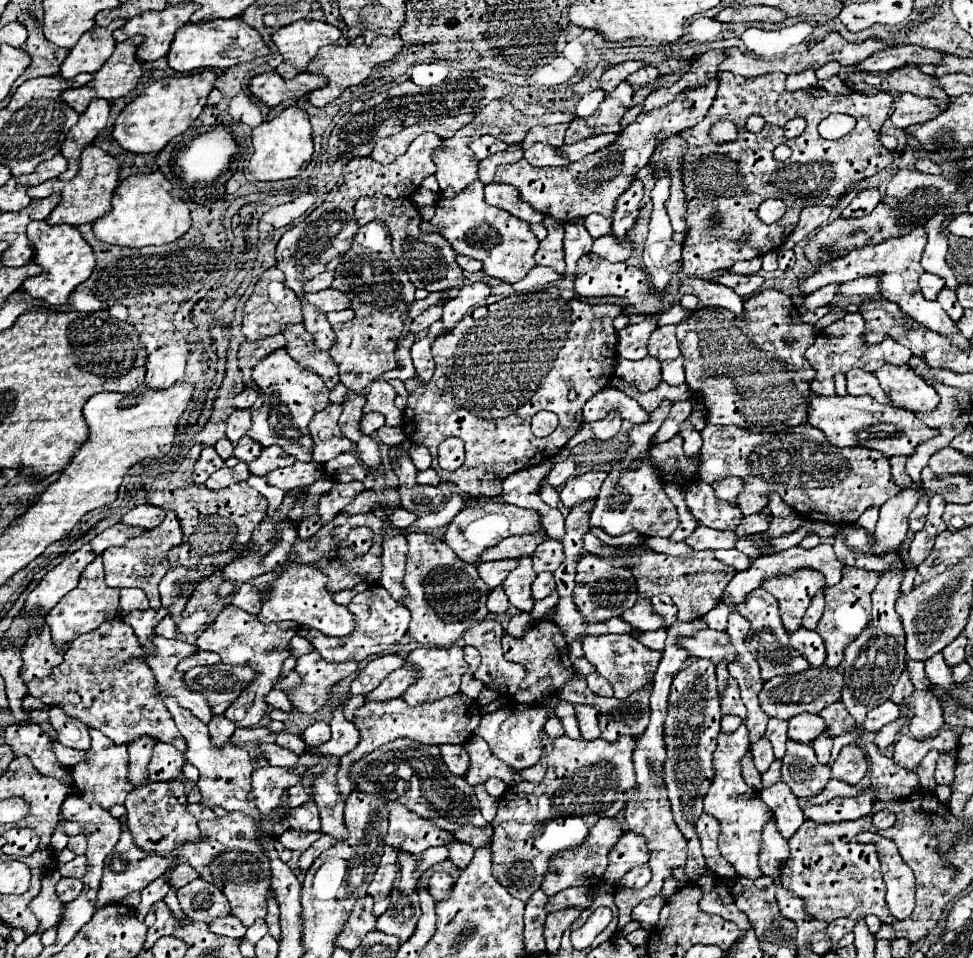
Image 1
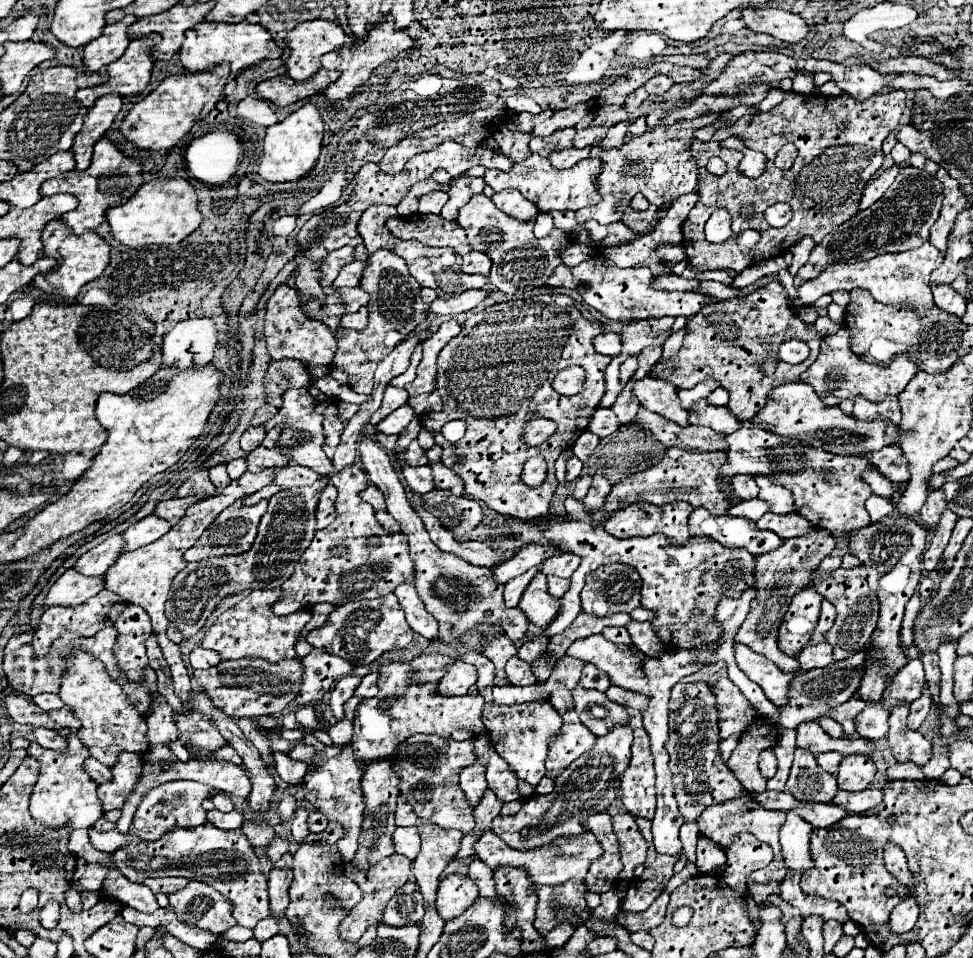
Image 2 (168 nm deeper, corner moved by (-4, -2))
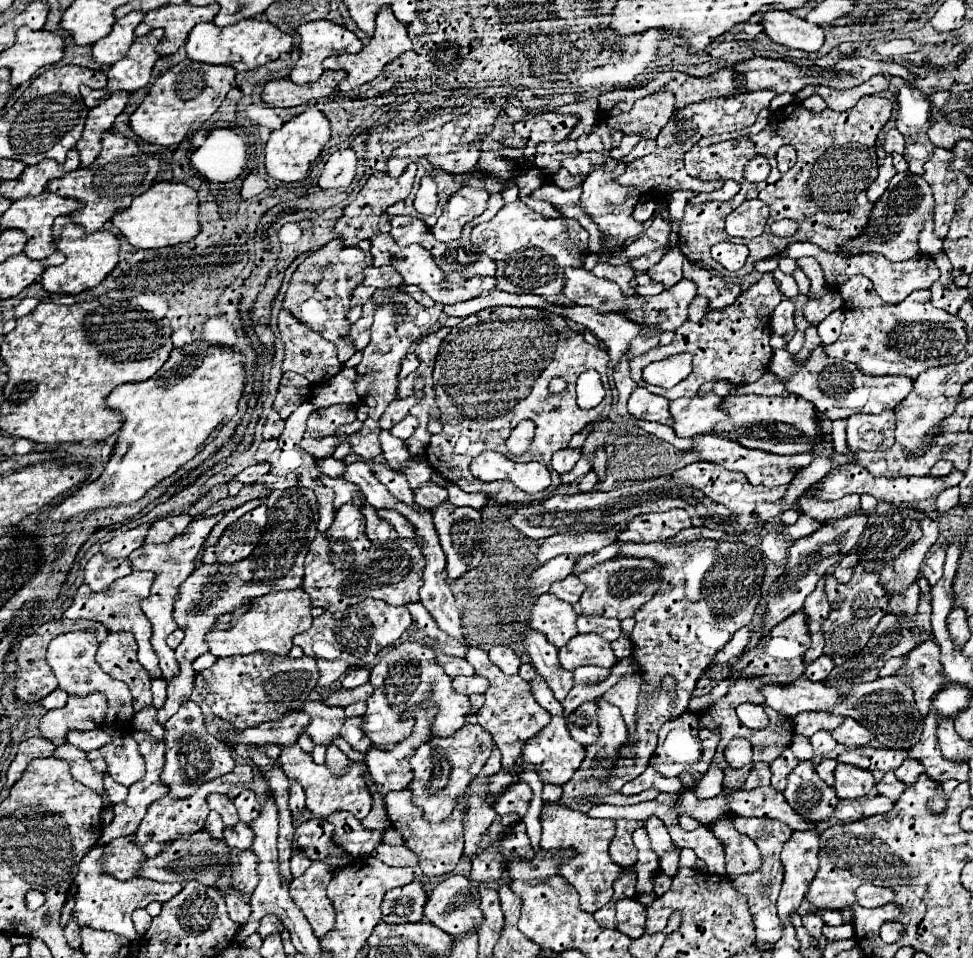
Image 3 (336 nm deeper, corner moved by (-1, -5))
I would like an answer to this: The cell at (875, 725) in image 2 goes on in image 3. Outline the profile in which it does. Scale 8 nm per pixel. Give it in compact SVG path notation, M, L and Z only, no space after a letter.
M844 719L844 723L838 727L838 729L834 729L832 731L832 737L838 741L838 743L842 743L842 745L846 745L846 747L864 747L864 745L868 745L872 739L876 739L864 725L860 725L860 723L856 723L854 719Z

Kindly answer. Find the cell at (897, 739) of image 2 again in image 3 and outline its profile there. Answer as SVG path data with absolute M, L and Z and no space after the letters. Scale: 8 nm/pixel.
M906 755L902 767L898 767L894 773L896 773L896 777L900 777L906 785L910 785L910 783L916 781L916 775L924 773L924 767L920 767L920 763L916 763L916 759L910 759L910 757Z

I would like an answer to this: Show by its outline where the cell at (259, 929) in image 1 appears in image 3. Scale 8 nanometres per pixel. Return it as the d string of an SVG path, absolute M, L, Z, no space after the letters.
M266 915L266 917L262 917L260 927L258 927L258 935L260 935L262 939L268 937L268 935L272 935L272 933L280 933L280 931L284 931L284 925L282 925L282 921L280 921L276 915Z

